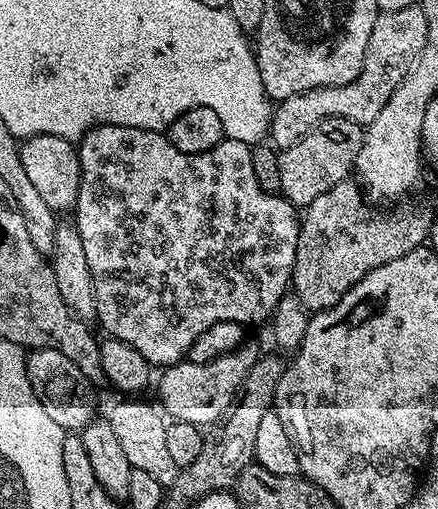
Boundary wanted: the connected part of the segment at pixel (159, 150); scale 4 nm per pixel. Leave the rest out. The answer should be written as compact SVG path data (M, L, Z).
M100 124L91 128L78 141L80 153L80 189L74 209L74 223L78 234L82 234L82 246L86 250L86 262L90 266L90 278L94 278L94 302L96 320L105 328L113 340L121 340L141 350L168 348L168 364L179 364L194 346L194 338L202 330L210 330L214 322L238 322L245 326L271 321L272 312L280 299L289 291L294 270L294 254L298 250L300 220L298 209L283 196L267 192L258 184L251 165L252 148L237 140L225 139L214 150L202 154L182 154L174 150L167 135L131 128L125 124Z

